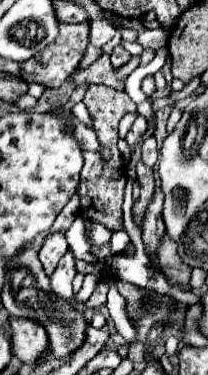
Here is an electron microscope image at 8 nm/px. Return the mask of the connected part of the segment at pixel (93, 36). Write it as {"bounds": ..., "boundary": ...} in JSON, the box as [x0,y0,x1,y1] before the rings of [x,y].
{"bounds":[90,19,116,47],"boundary":[[[104,19],[90,21],[90,43],[94,47],[106,45],[114,35],[116,35],[116,27],[112,27],[108,21],[104,21]]]}

